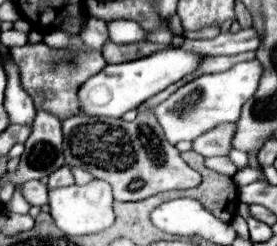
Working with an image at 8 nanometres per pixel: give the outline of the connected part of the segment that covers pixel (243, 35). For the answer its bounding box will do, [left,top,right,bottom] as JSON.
[182,28,260,56]

